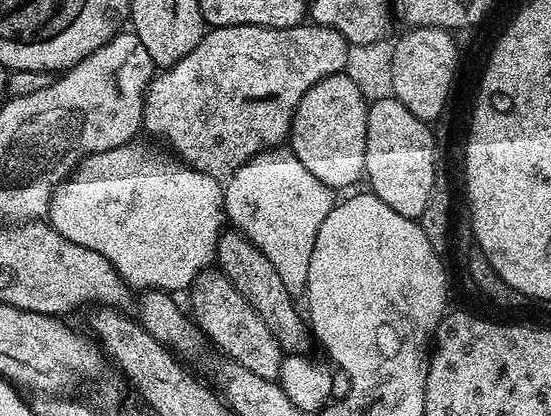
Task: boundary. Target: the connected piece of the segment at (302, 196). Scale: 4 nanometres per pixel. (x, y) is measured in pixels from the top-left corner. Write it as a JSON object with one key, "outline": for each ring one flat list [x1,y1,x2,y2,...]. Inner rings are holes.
{"outline":[[276,147,274,149,266,150,265,155,258,157,251,157,246,161,240,169,235,170,226,178,224,188,224,207,226,209,226,220,234,226,238,232,245,234,250,241,256,245,260,251,265,255,265,259,269,259,269,263,273,263,273,268,277,270,277,275,281,275,281,283,285,283,285,287,291,296,299,299,306,294,307,280,309,279,309,259,313,259,313,243,317,243,317,231,321,231,321,223,325,223,325,215,329,215,331,208,337,204,336,190,330,189,325,183,321,183,321,179,317,179,317,175,309,175,309,170,306,169,305,163,301,163,295,156,286,155,283,157,284,150]]}

